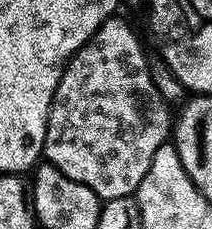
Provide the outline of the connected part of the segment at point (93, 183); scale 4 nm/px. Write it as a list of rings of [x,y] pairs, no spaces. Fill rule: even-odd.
[[[118,18],[106,19],[104,25],[100,25],[100,29],[96,29],[96,33],[92,33],[90,40],[71,59],[66,61],[65,67],[62,68],[60,81],[54,90],[54,100],[50,106],[50,112],[46,118],[46,140],[42,150],[45,162],[60,169],[60,173],[64,173],[64,177],[72,177],[72,181],[80,181],[80,185],[88,185],[88,189],[92,189],[92,193],[96,193],[103,201],[124,199],[137,192],[140,181],[144,181],[144,173],[148,173],[148,165],[152,165],[152,153],[156,153],[156,149],[160,149],[160,145],[167,142],[172,131],[172,111],[160,97],[160,93],[156,93],[156,85],[152,85],[148,55],[142,52],[142,43],[138,40],[137,33],[124,20]]]

